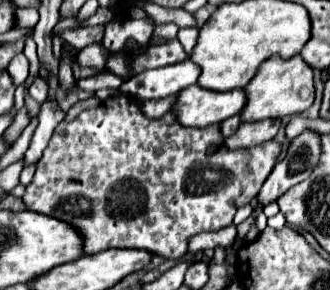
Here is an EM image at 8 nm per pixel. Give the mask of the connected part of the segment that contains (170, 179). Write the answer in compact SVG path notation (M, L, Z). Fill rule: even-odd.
M114 96L104 100L104 104L100 104L98 108L92 110L84 110L74 122L60 122L54 130L54 136L48 144L48 148L44 150L44 156L38 162L36 168L36 176L34 180L26 186L26 194L22 196L24 204L28 210L32 212L40 212L40 214L48 214L54 216L58 220L66 220L74 226L78 226L78 230L82 230L84 238L86 238L86 250L88 254L96 254L108 248L138 248L138 250L150 250L158 256L170 258L170 260L180 260L186 254L186 240L198 232L216 232L222 230L226 226L232 224L236 210L242 204L248 204L258 190L262 188L262 182L268 178L270 170L276 164L276 156L280 154L280 146L276 142L264 142L262 146L250 146L246 150L226 150L222 148L222 134L218 130L218 124L214 126L206 126L202 130L194 128L194 130L186 130L184 126L178 126L178 122L174 122L174 114L166 112L162 118L158 120L148 120L138 104L134 102L134 98L126 98L126 96Z

